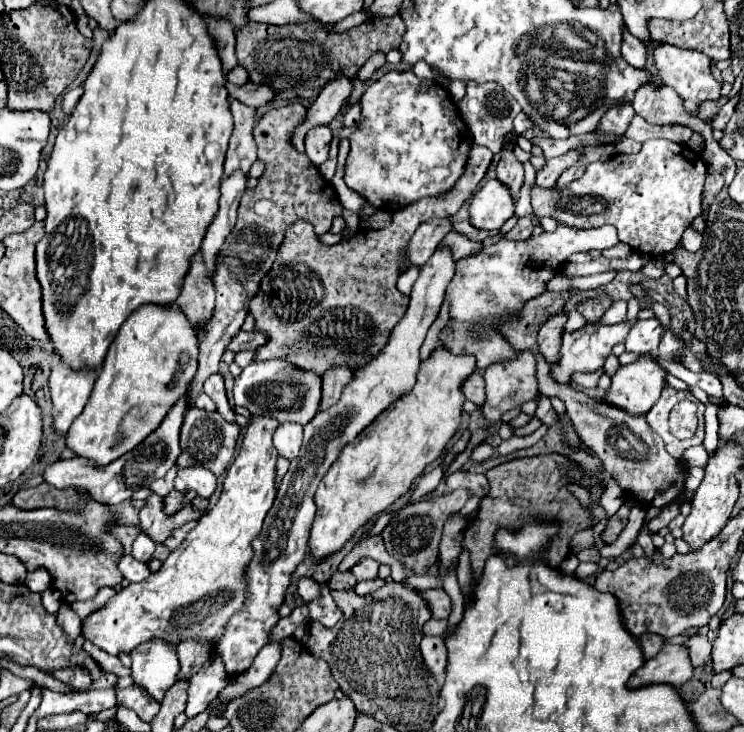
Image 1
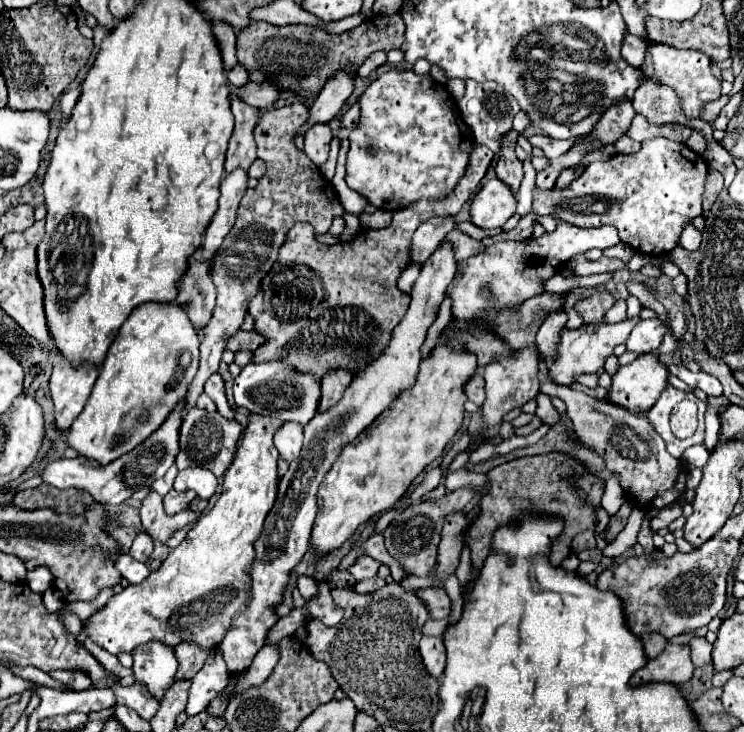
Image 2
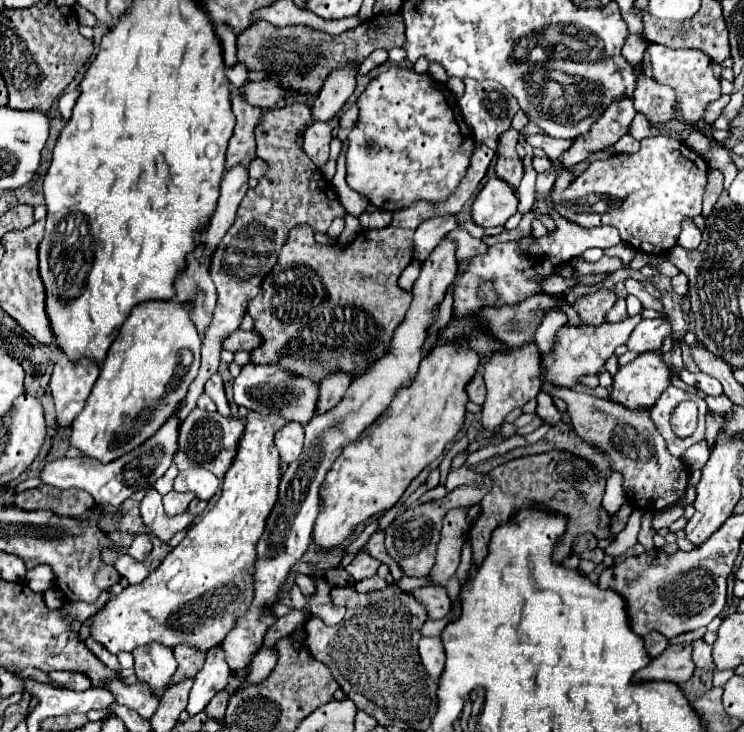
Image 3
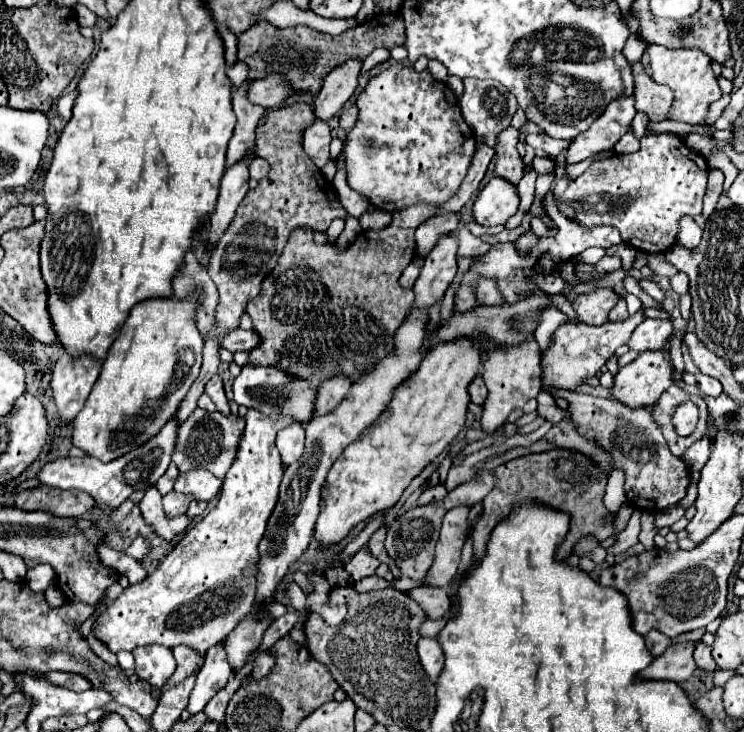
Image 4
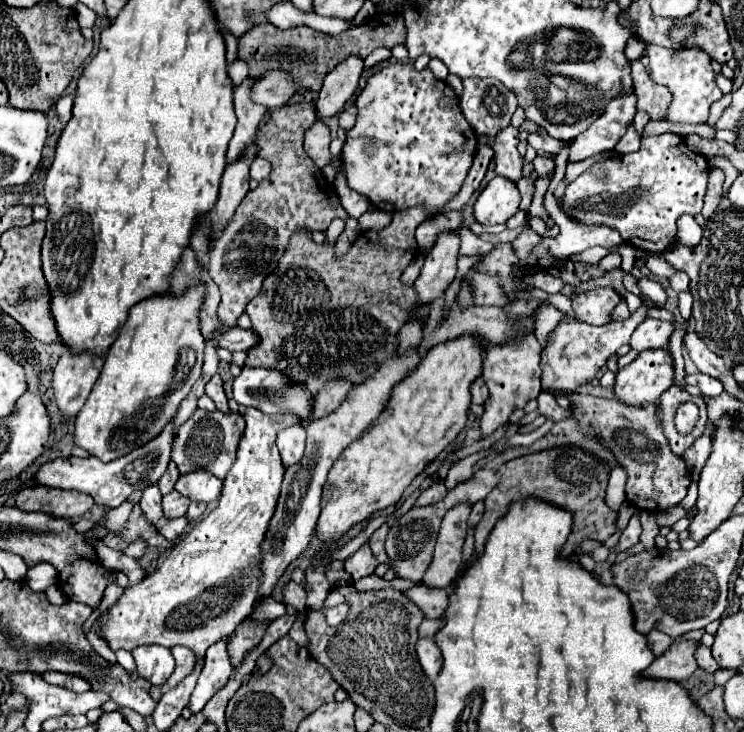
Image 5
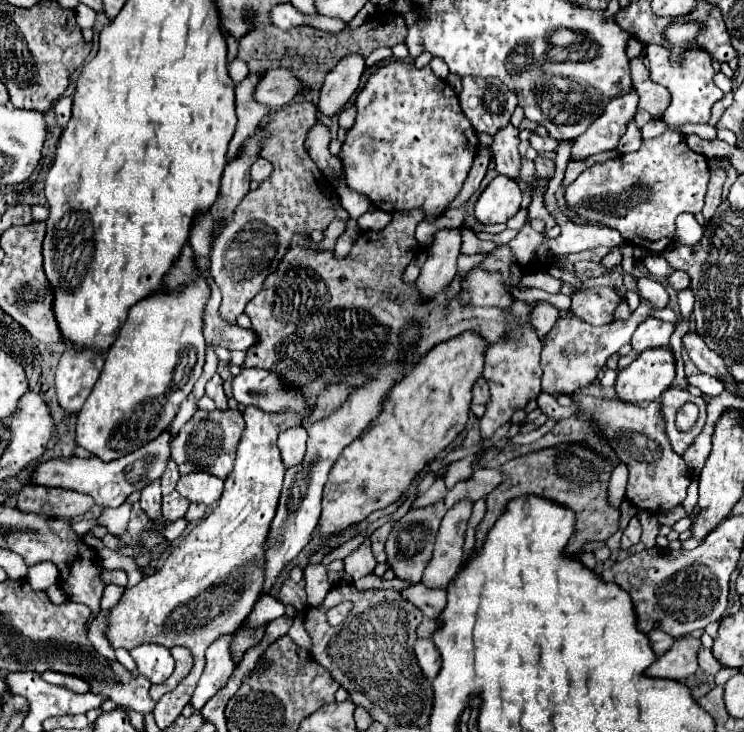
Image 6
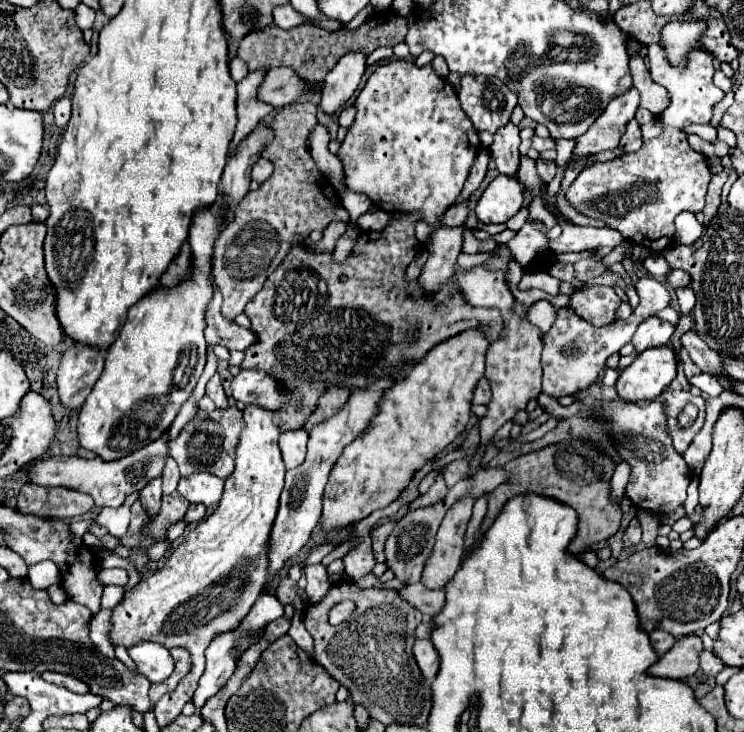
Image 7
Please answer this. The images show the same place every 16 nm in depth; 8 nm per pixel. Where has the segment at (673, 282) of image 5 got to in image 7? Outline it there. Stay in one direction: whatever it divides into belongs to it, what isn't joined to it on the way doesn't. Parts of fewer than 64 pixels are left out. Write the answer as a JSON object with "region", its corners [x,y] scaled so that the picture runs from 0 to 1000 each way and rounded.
{"region":[[[903,369],[903,374],[895,380],[895,385],[909,396],[909,393],[919,393],[927,388],[927,380],[919,369]]]}

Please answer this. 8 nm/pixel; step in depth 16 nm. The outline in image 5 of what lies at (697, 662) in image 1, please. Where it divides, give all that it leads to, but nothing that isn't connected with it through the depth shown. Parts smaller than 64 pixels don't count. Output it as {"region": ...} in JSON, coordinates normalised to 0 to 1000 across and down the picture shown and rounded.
{"region":[[[938,880],[938,888],[935,888],[935,904],[938,904],[938,910],[944,913],[944,915],[949,915],[949,918],[962,918],[965,915],[965,907],[962,907],[962,902],[957,899],[957,893],[954,893],[954,885],[949,885],[946,880]]]}

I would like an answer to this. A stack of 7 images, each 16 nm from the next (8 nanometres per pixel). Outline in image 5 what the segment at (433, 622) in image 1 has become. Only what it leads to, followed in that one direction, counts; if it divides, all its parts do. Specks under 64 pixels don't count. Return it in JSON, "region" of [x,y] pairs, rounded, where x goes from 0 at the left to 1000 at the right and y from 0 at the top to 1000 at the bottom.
{"region":[[[595,846],[586,847],[570,847],[562,859],[562,867],[565,872],[583,870],[583,867],[595,858],[598,850]]]}

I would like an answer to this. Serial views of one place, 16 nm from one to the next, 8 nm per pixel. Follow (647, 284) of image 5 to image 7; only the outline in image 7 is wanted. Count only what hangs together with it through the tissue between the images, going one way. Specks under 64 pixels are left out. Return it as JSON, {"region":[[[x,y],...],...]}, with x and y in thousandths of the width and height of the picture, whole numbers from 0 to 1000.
{"region":[[[860,380],[855,388],[858,404],[860,404],[860,415],[858,421],[849,426],[849,432],[844,437],[831,437],[823,440],[817,445],[796,445],[788,437],[777,434],[772,429],[772,423],[750,423],[750,434],[742,445],[742,451],[737,456],[731,456],[731,478],[728,478],[728,536],[753,544],[761,538],[774,538],[782,530],[790,530],[793,525],[798,525],[812,503],[812,495],[817,486],[823,486],[825,481],[831,481],[839,470],[844,470],[849,464],[849,456],[855,454],[858,443],[876,432],[879,426],[890,423],[898,418],[901,413],[901,402],[892,393],[892,388],[887,388],[884,383],[876,380]]]}

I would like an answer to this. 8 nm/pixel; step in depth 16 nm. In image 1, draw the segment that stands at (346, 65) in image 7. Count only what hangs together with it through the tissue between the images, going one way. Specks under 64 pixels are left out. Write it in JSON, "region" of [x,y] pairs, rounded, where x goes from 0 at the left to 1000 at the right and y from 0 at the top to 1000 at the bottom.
{"region":[[[454,104],[449,112],[444,112],[430,131],[422,137],[422,142],[414,148],[414,158],[409,161],[409,169],[392,180],[392,199],[409,210],[409,189],[411,183],[425,172],[441,172],[449,158],[457,153],[462,137],[473,126],[473,109],[465,104]]]}

